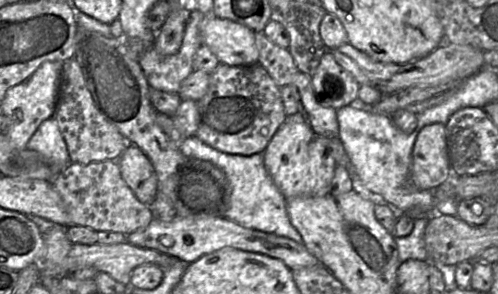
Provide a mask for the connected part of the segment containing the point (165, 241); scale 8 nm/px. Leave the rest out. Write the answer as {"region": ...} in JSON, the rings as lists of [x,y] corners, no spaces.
{"region":[[[222,216],[177,217],[170,222],[154,218],[144,229],[128,236],[126,242],[141,248],[148,248],[176,257],[185,263],[193,263],[201,256],[223,248],[235,248],[243,251],[264,254],[281,260],[291,270],[312,267],[319,260],[311,254],[304,244],[272,233],[245,228]]]}

